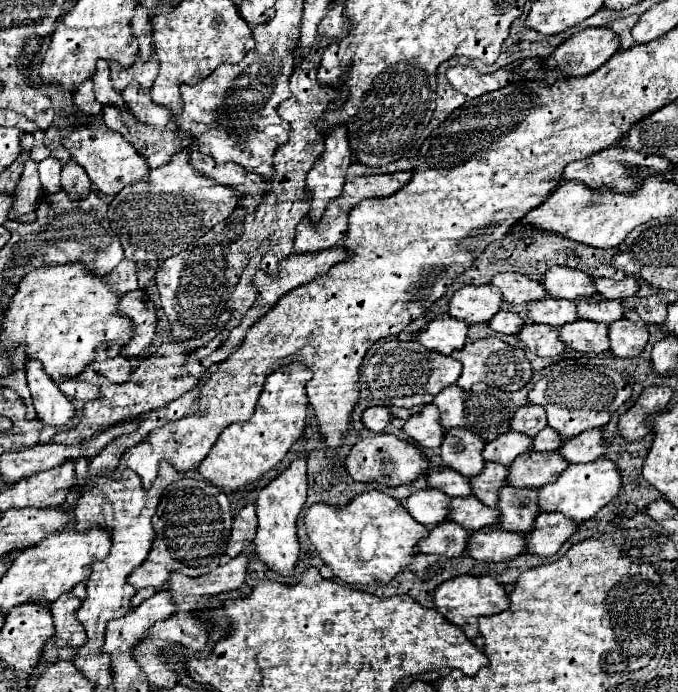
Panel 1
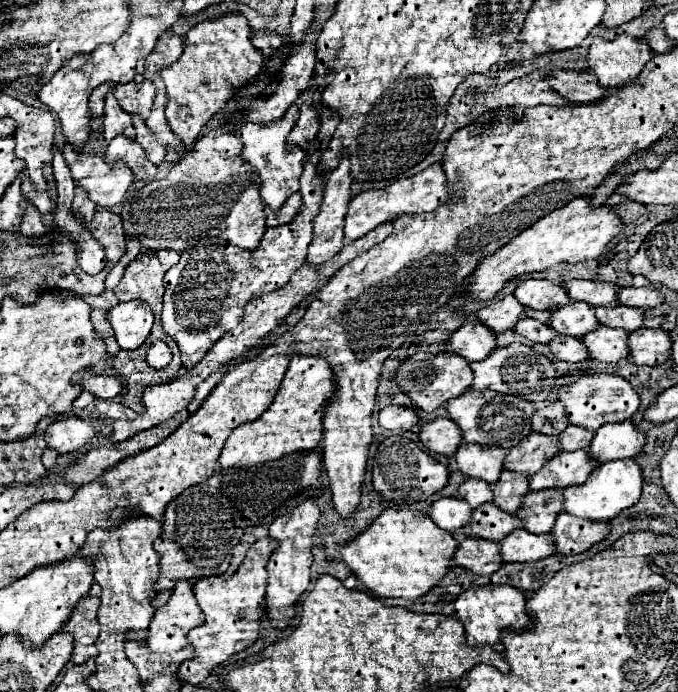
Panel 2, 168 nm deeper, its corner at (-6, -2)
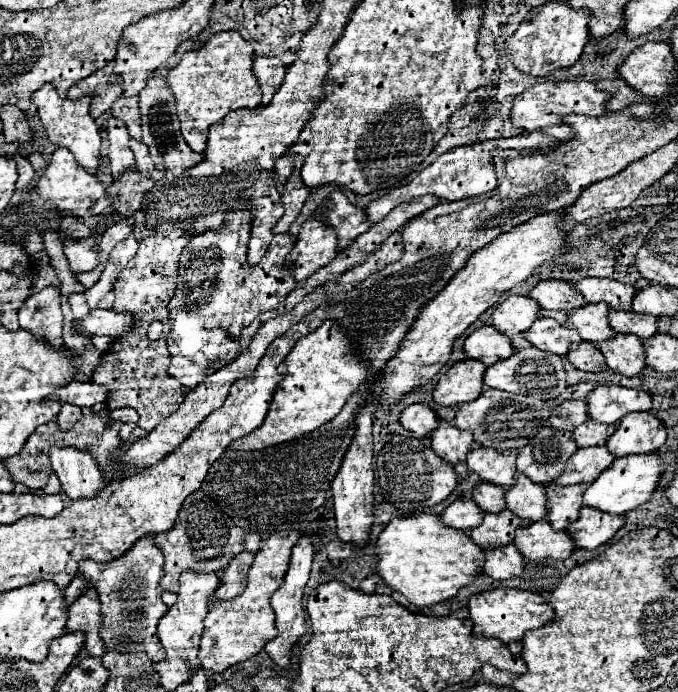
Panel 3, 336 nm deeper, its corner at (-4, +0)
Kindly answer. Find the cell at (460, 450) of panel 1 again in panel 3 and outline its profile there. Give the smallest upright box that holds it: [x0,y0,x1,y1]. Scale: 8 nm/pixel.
[467,447,517,487]

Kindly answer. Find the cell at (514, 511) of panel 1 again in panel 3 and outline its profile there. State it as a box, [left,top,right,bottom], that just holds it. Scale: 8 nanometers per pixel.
[547,485,587,529]

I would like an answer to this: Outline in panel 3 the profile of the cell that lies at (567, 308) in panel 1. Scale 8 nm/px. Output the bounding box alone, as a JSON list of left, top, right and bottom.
[567,303,615,345]

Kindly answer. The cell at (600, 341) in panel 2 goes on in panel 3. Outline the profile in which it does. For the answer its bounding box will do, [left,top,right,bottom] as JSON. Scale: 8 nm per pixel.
[599,333,647,377]

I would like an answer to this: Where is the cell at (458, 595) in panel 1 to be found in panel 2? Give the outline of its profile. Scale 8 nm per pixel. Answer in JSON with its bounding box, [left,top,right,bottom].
[455,585,529,645]

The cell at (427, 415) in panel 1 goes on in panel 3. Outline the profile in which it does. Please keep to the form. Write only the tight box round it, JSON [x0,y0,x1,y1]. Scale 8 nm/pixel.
[431,421,473,465]

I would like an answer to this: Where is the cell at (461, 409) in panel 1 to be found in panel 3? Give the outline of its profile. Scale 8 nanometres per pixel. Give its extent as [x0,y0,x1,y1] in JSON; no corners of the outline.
[453,389,551,451]

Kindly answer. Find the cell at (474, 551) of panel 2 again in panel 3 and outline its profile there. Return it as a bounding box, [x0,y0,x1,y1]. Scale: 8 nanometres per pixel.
[483,545,525,581]

